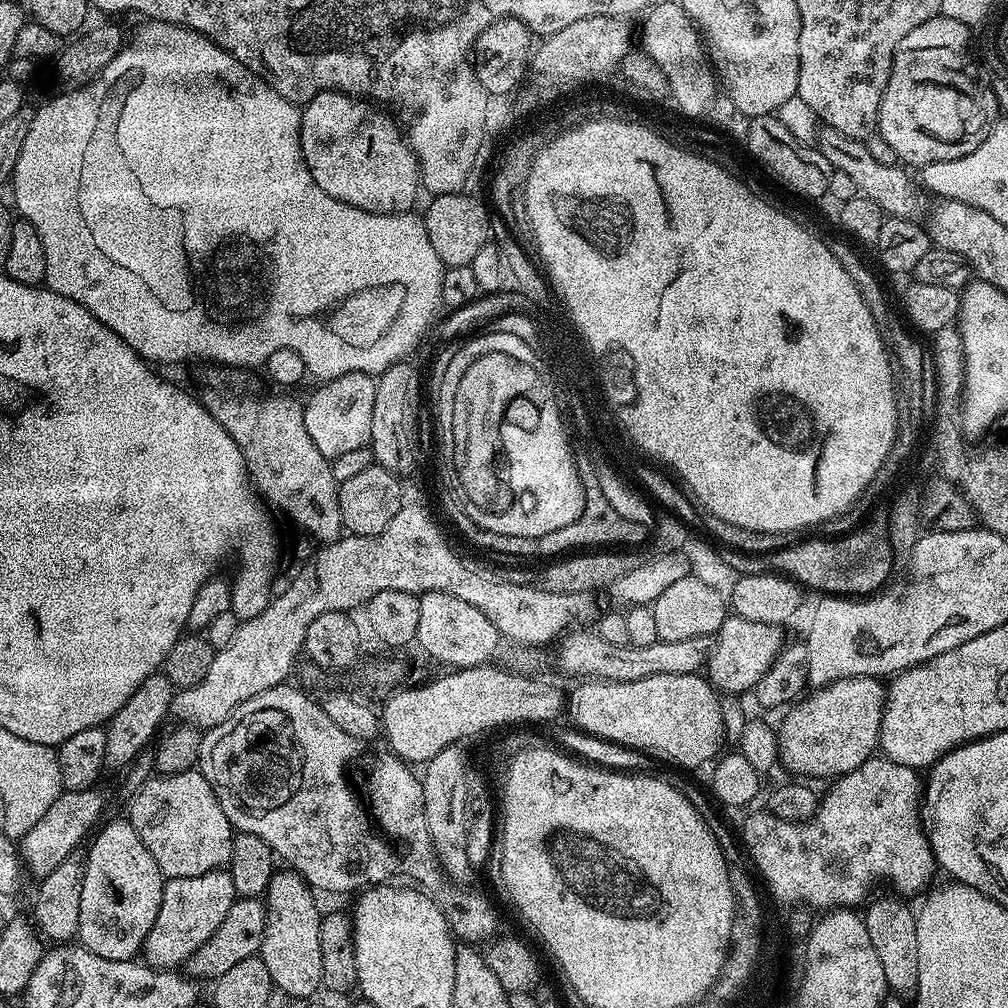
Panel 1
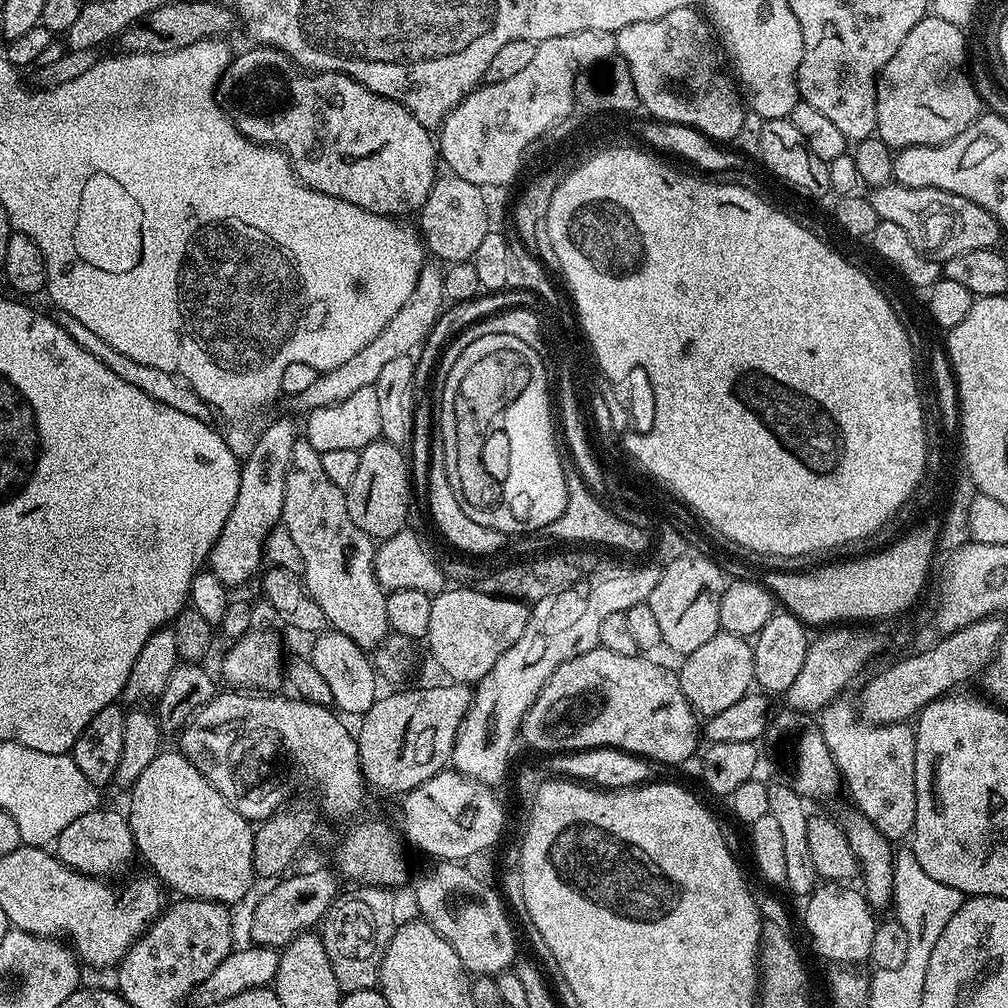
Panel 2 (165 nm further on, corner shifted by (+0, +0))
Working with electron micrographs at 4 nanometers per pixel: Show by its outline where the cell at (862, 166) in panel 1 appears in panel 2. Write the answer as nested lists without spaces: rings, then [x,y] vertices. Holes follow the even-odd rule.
[[[893,182],[871,189],[870,199],[881,221],[894,222],[894,226],[906,230],[910,242],[937,262],[954,258],[954,254],[966,254],[966,250],[996,248],[999,245],[1002,235],[1000,224],[990,213],[982,210],[982,206],[958,194]]]

